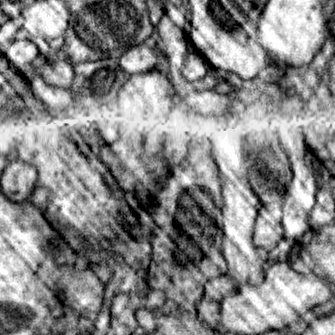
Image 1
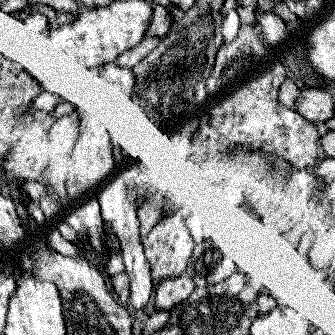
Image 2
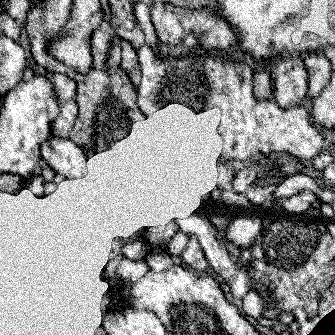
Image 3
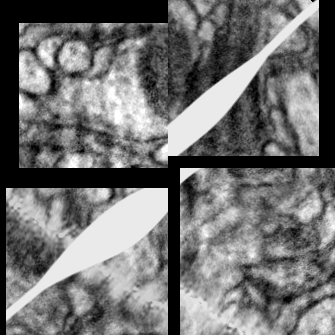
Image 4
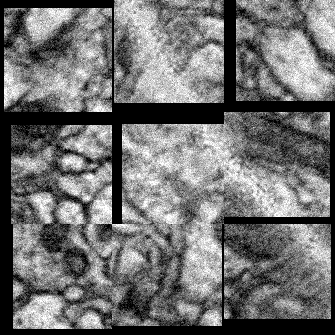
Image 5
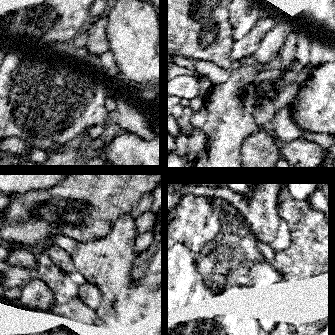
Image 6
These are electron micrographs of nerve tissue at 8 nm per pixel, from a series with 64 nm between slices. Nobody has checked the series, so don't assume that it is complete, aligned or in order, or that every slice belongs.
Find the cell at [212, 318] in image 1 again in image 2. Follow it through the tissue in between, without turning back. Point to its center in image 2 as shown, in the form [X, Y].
[160, 23]

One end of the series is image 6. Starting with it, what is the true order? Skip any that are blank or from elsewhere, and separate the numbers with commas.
6, 5, 4, 2, 3, 1

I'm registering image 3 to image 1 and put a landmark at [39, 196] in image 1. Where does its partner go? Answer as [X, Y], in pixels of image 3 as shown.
[265, 84]

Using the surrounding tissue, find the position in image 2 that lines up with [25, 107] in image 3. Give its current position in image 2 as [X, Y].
[106, 22]

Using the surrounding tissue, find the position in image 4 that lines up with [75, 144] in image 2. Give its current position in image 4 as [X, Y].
[294, 211]

